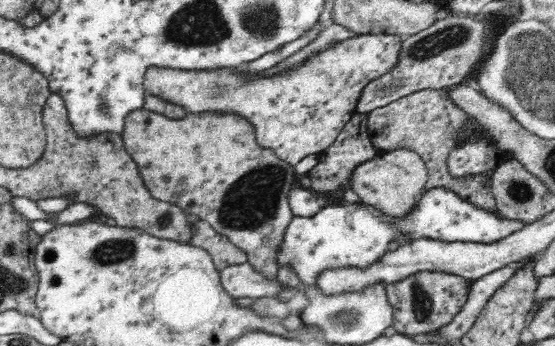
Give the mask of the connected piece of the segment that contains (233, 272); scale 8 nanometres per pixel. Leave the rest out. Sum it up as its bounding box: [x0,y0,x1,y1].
[221,264,283,300]

